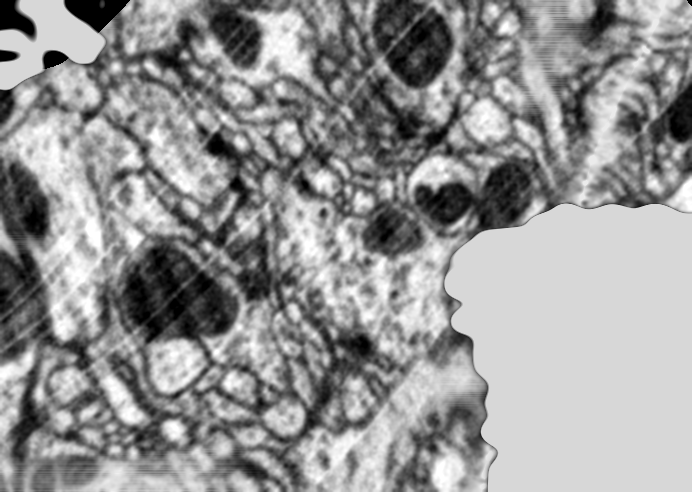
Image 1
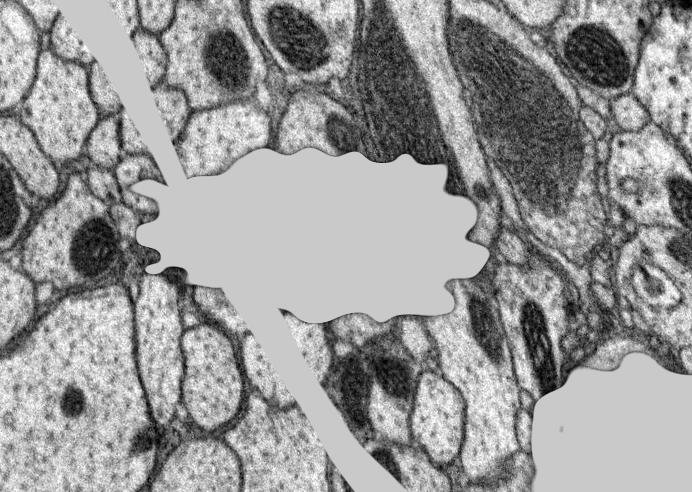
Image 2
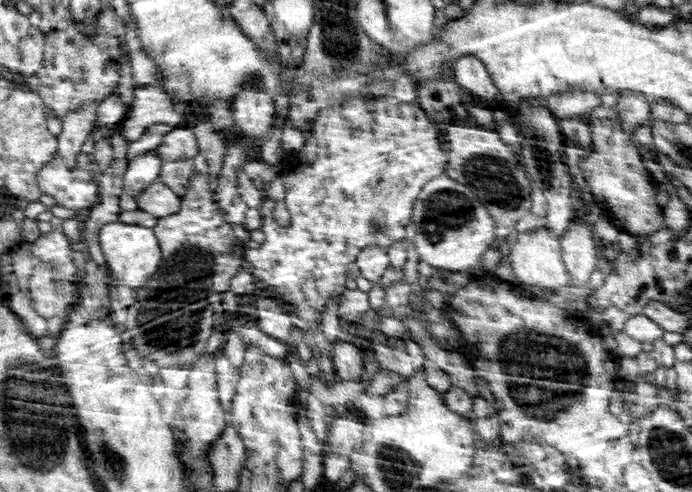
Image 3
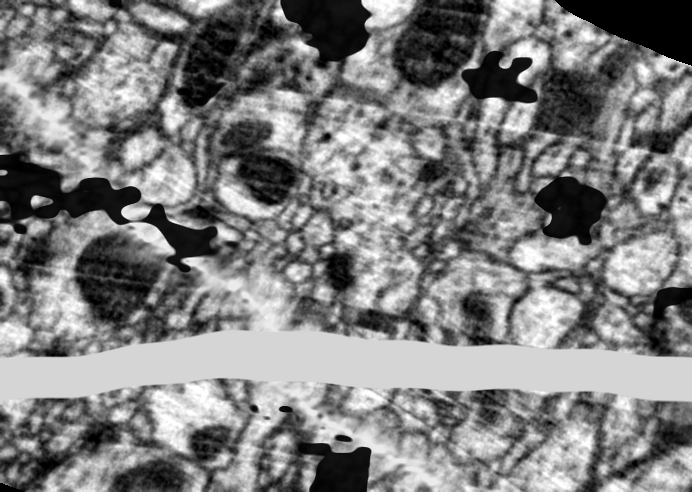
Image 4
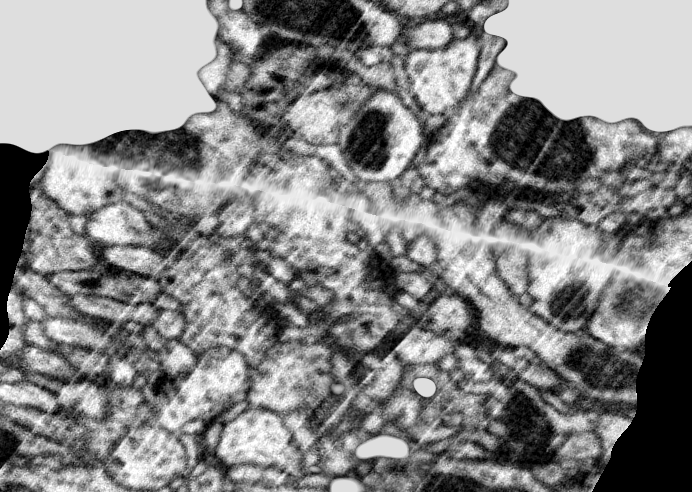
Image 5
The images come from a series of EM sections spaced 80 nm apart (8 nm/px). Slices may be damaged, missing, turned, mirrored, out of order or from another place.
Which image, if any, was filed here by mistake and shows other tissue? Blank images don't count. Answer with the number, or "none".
2

